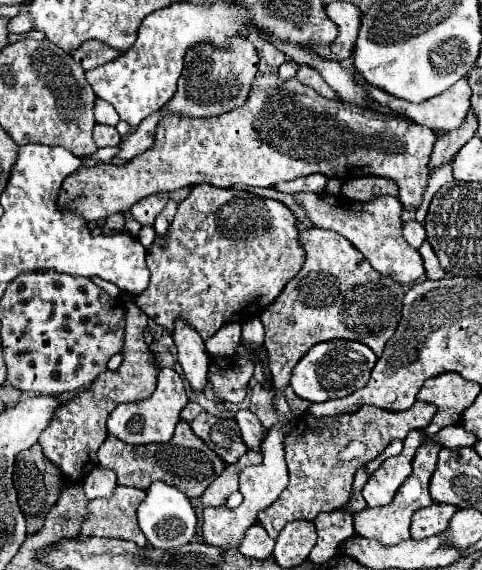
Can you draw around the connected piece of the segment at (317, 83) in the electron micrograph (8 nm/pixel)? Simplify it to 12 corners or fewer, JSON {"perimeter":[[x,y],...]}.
{"perimeter":[[300,65],[296,79],[326,99],[338,99],[320,73]]}

